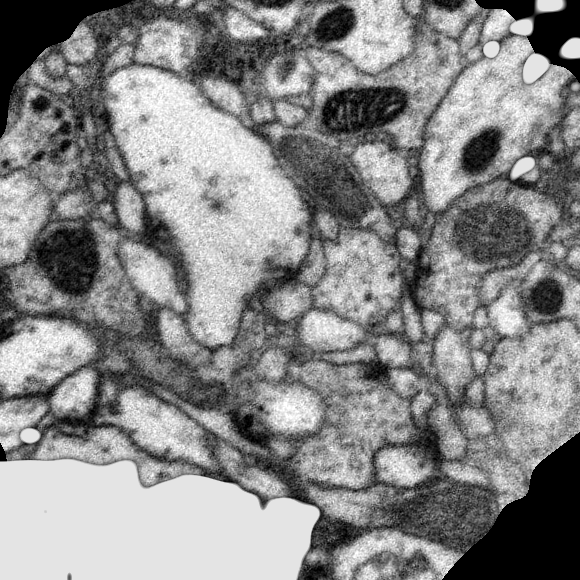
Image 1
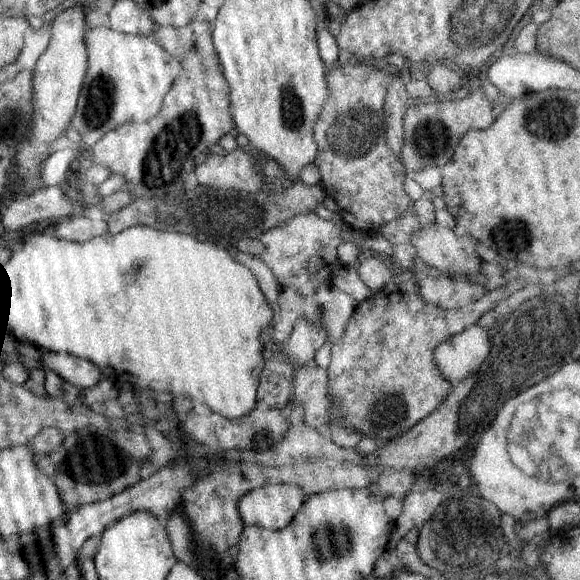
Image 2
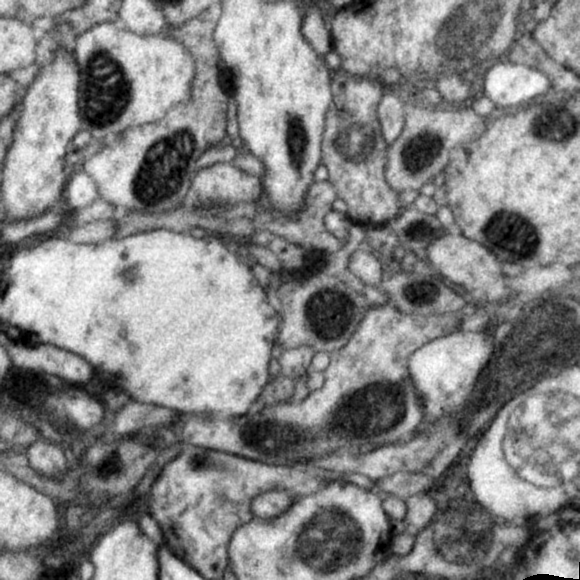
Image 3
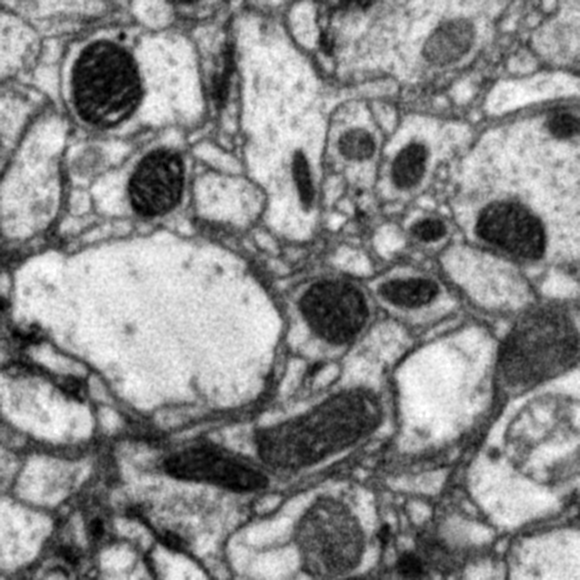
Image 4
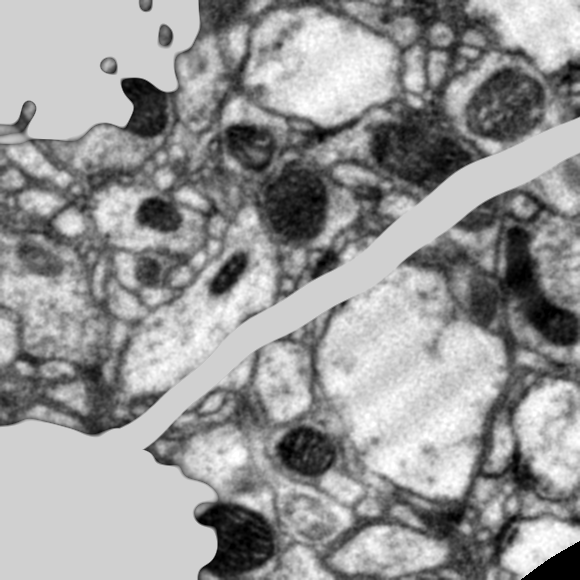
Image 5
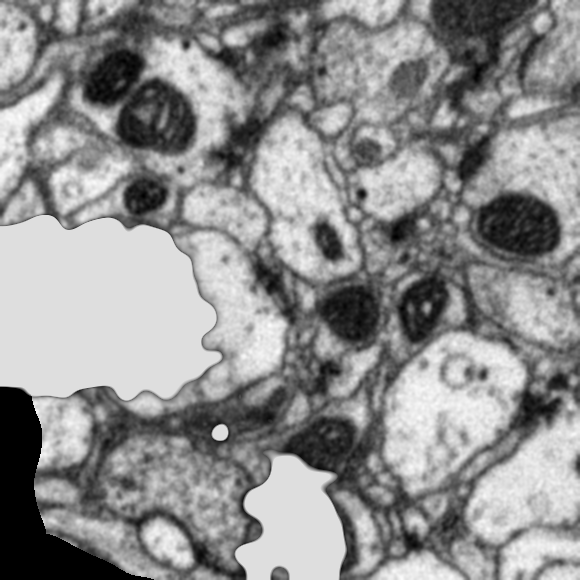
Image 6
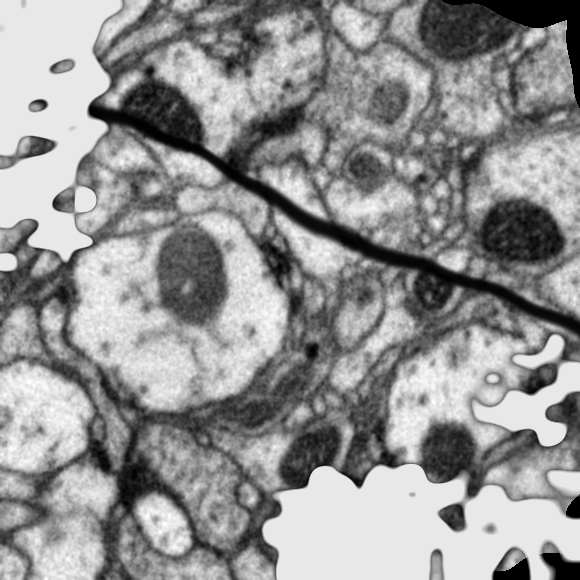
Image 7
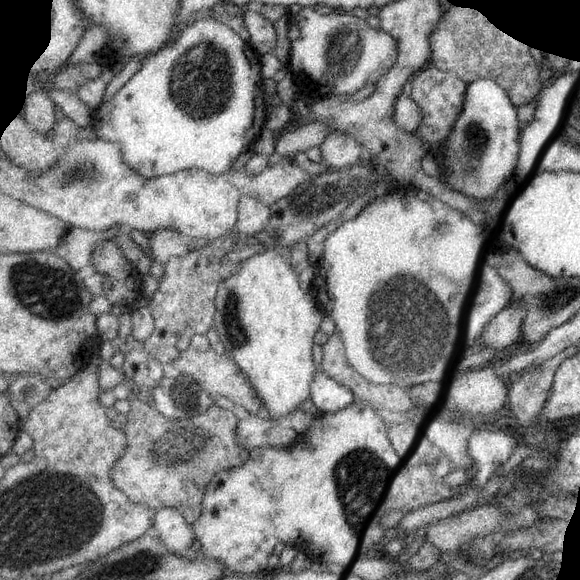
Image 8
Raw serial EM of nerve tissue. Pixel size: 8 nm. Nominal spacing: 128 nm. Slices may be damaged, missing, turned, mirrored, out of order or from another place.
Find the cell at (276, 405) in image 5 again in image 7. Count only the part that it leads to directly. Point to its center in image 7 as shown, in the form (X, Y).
(233, 195)

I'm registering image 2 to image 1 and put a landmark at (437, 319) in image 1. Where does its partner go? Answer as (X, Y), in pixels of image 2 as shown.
(383, 220)

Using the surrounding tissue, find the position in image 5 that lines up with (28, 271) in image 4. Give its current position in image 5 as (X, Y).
(438, 519)

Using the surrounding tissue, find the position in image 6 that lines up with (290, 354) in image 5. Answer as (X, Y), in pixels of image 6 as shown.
(248, 226)

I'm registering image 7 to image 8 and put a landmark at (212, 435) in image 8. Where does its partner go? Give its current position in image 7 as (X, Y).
(333, 144)

